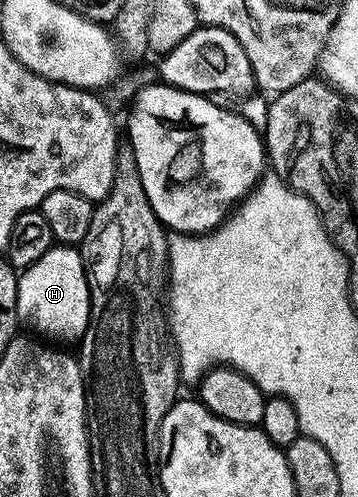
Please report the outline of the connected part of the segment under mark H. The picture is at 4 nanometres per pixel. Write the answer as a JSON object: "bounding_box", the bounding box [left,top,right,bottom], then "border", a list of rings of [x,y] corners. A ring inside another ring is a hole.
{"bounding_box":[19,245,91,345],"border":[[[56,245],[37,265],[19,275],[19,318],[44,340],[59,345],[82,341],[91,320],[91,290],[83,256],[76,248]]]}

